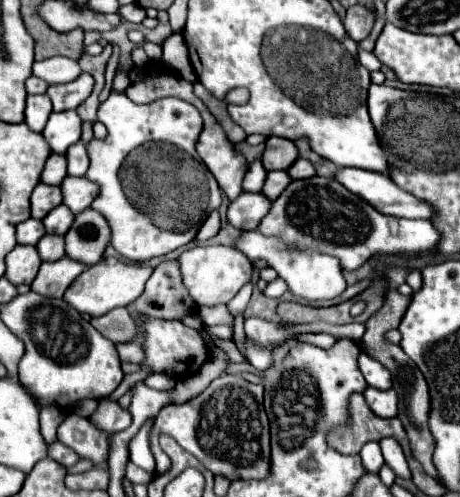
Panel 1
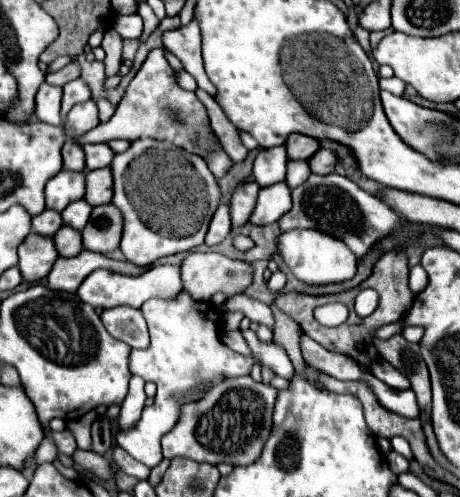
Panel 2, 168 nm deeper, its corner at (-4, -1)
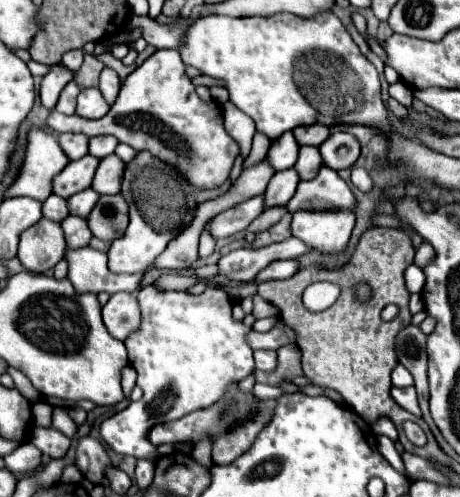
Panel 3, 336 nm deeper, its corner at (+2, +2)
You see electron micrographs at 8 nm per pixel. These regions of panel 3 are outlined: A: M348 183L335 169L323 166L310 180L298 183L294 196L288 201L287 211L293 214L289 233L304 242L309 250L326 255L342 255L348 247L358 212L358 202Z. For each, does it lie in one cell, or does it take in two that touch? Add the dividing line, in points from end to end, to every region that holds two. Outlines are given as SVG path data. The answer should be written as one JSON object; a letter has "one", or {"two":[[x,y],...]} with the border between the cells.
{"A":{"two":[[293,214],[299,210],[348,211],[354,214]]}}

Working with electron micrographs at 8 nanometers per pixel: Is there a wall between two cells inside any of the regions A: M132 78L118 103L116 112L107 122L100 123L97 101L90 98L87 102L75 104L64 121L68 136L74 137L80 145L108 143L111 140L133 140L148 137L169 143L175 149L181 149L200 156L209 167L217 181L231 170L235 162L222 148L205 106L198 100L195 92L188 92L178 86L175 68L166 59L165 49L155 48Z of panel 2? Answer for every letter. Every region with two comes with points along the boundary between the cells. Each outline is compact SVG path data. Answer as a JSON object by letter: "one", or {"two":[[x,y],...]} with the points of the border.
{"A":{"two":[[101,123],[87,131],[73,136]]}}

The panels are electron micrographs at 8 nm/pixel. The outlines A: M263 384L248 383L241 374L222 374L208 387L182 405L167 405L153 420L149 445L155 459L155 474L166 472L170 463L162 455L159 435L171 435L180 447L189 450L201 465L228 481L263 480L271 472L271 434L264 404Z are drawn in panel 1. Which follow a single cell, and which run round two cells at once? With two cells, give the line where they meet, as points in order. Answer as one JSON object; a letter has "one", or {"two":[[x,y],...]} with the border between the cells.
{"A":"one"}

